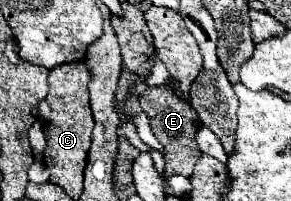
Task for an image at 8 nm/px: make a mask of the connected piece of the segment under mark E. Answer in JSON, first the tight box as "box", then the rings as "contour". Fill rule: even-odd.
{"box":[140,86,202,180],"contour":[[[148,86],[142,94],[140,94],[140,106],[146,112],[146,116],[150,118],[150,126],[152,132],[156,134],[158,142],[164,146],[164,160],[166,160],[166,170],[164,170],[164,178],[168,180],[174,174],[182,174],[182,176],[192,176],[194,164],[198,162],[198,158],[202,156],[202,152],[196,146],[194,134],[200,128],[200,120],[196,116],[196,112],[192,110],[190,104],[186,104],[184,100],[180,100],[172,88],[168,86]]]}

